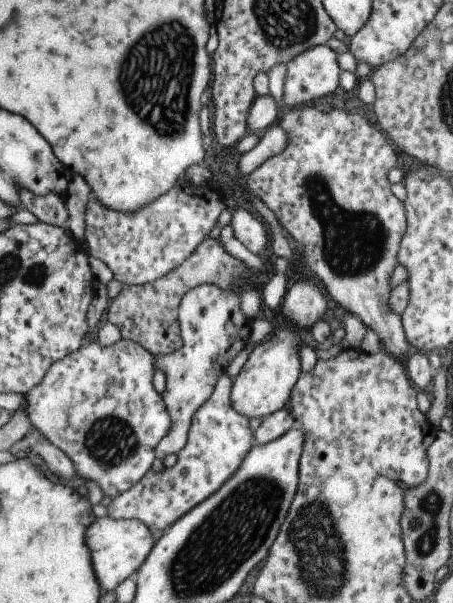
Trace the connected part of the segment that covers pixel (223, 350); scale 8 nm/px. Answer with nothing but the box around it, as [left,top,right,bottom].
[151,283,250,458]

